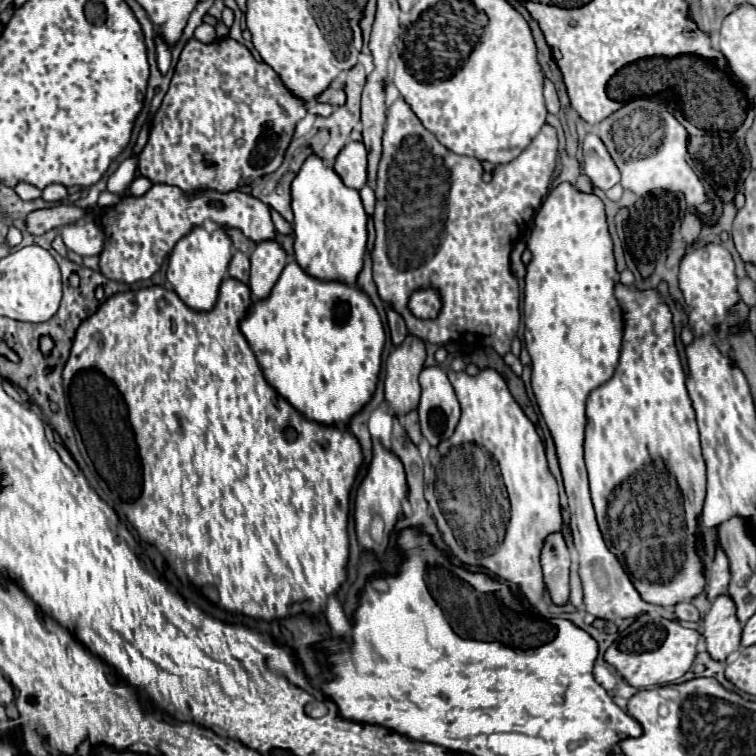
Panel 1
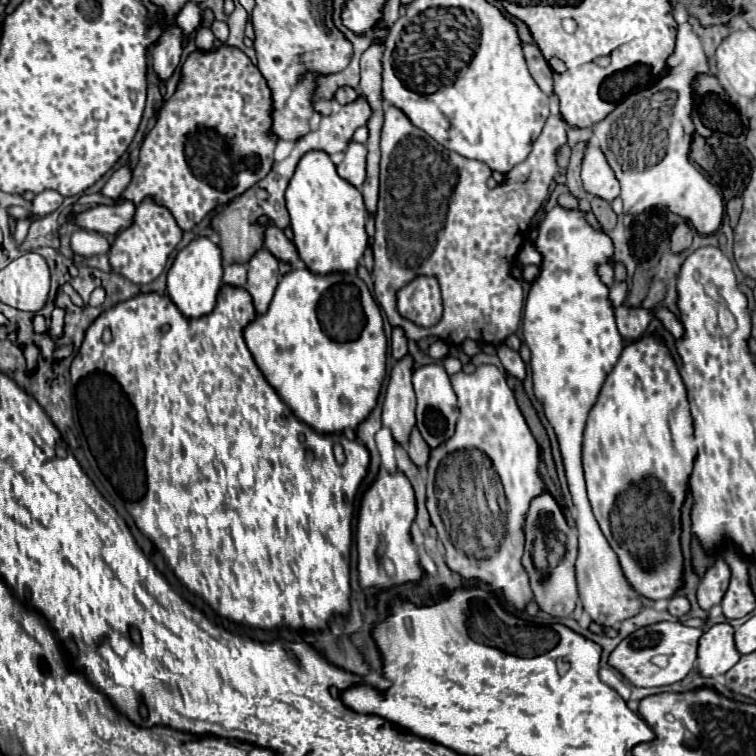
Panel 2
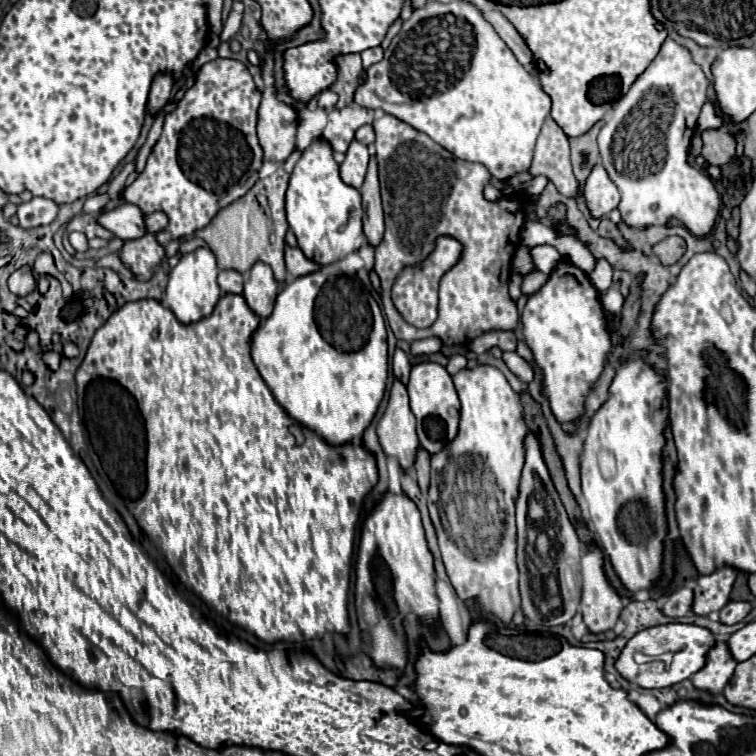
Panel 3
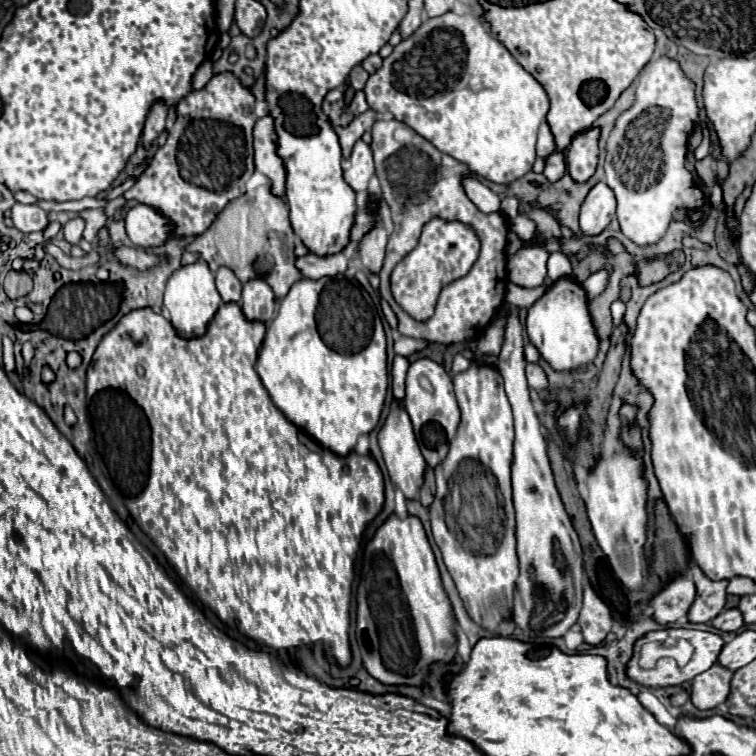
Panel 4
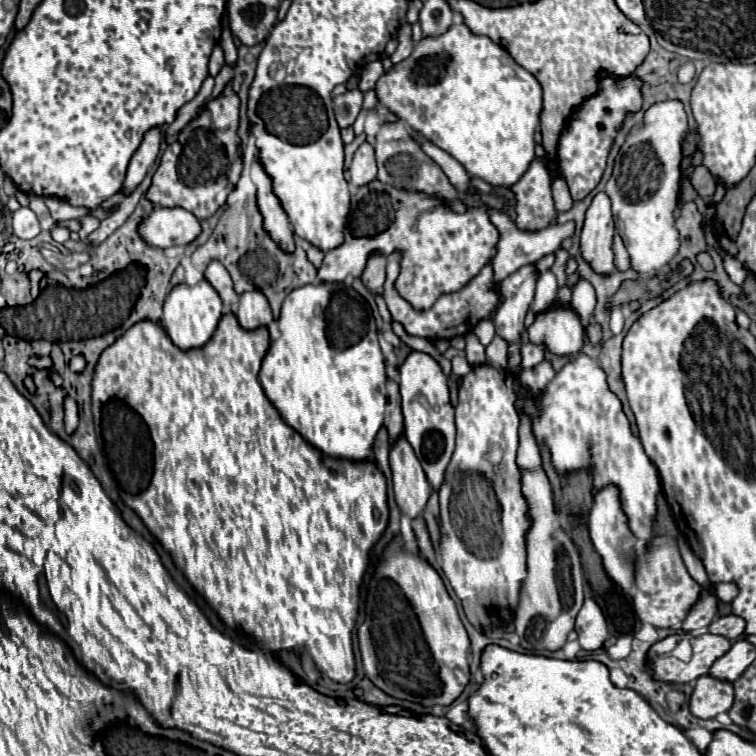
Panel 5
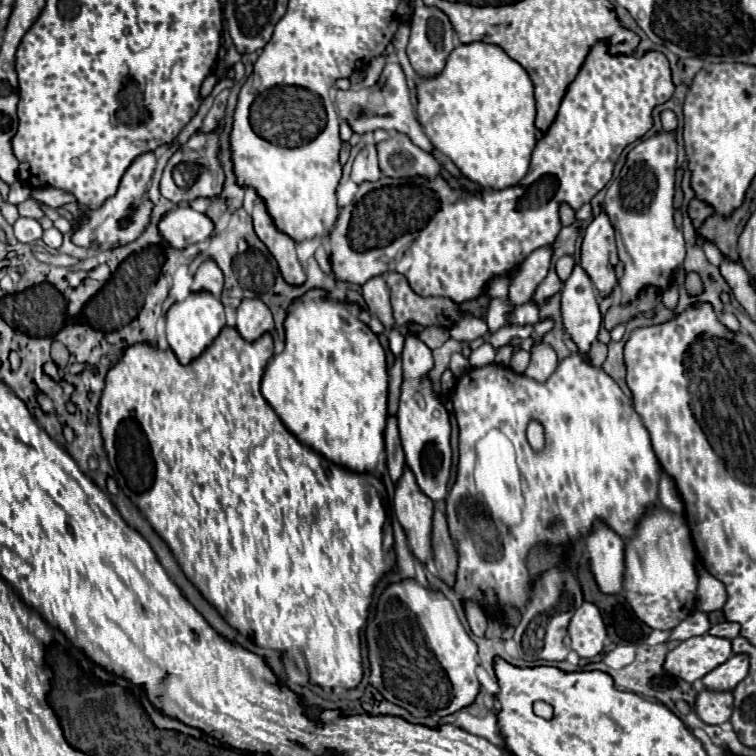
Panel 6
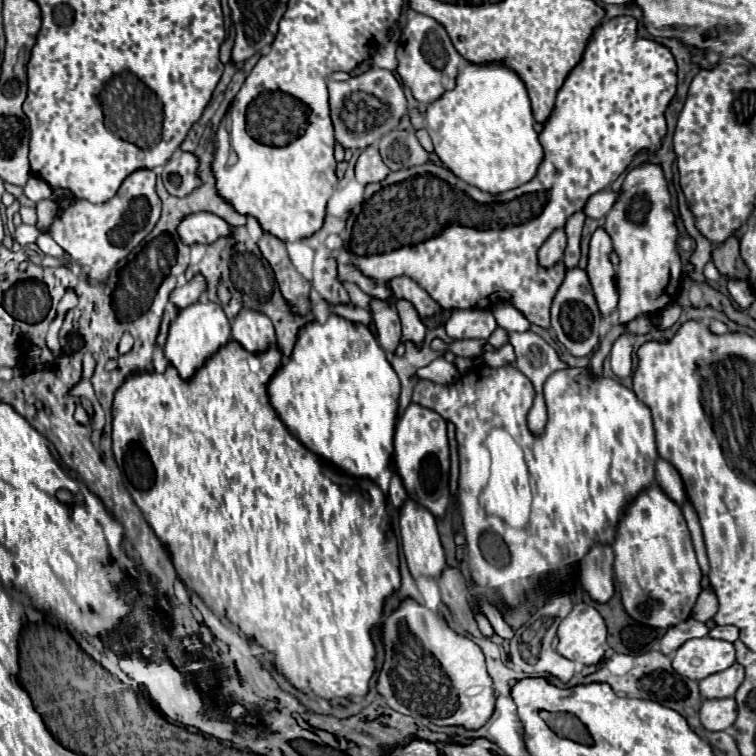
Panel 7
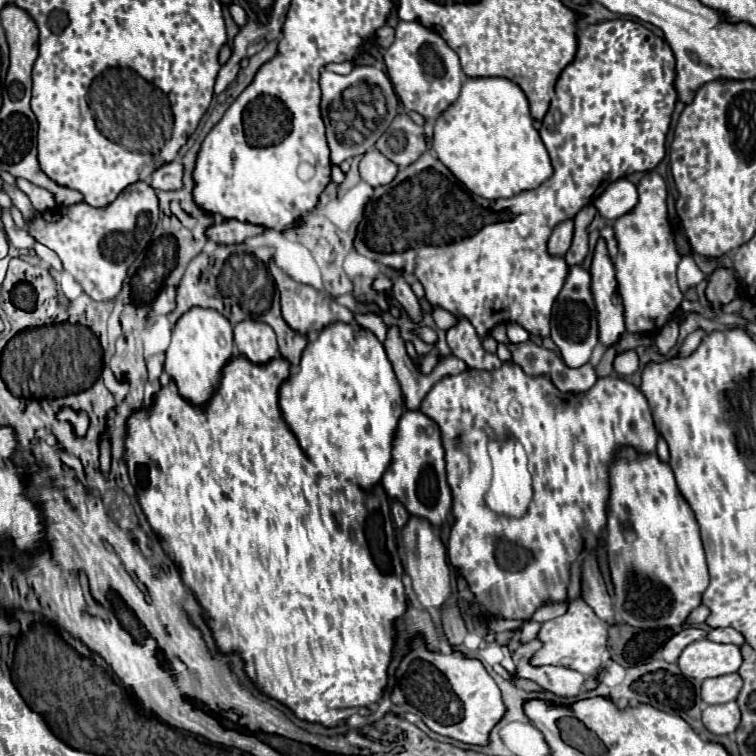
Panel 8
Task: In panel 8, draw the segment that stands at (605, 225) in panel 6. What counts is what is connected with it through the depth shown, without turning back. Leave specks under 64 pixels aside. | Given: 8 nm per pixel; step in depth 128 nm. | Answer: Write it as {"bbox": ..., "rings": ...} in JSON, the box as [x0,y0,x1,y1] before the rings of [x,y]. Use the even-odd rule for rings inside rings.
{"bbox":[592,238,626,346],"rings":[[[600,238],[592,260],[592,296],[598,312],[598,338],[606,346],[614,346],[626,332],[624,306],[618,294],[612,260],[608,258],[606,242]]]}

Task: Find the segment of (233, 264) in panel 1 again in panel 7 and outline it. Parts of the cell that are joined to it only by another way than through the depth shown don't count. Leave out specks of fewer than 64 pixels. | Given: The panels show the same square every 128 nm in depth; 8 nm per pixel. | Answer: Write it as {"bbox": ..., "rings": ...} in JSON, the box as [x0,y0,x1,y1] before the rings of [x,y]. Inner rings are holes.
{"bbox":[170,276,204,310],"rings":[[[196,276],[196,278],[190,280],[188,284],[184,284],[182,288],[176,286],[176,288],[170,292],[170,302],[172,302],[178,310],[182,310],[182,308],[198,302],[198,300],[200,300],[200,294],[204,294],[204,278]]]}

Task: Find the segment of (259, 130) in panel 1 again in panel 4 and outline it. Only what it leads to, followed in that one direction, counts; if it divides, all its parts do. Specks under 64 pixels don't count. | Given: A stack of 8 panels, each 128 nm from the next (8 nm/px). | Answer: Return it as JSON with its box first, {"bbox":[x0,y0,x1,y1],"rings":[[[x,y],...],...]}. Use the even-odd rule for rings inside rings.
{"bbox":[124,72,256,238],"rings":[[[230,72],[214,74],[214,78],[206,84],[206,88],[188,94],[188,98],[184,98],[184,102],[178,104],[176,122],[168,134],[166,144],[158,148],[150,168],[146,168],[146,172],[138,178],[138,182],[124,192],[125,199],[138,200],[140,204],[152,206],[162,214],[166,214],[176,226],[172,238],[202,234],[210,226],[214,216],[230,200],[244,194],[244,184],[254,172],[252,128],[256,124],[256,118],[252,114],[252,106],[254,106],[252,92],[244,88],[234,74]]]}

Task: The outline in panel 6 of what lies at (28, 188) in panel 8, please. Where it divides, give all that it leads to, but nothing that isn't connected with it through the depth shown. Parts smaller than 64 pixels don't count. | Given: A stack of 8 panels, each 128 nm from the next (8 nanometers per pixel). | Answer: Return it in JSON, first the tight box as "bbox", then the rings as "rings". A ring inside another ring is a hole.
{"bbox":[32,186,76,208],"rings":[[[46,186],[46,188],[34,188],[32,190],[32,198],[38,200],[38,202],[42,202],[42,204],[48,204],[50,208],[62,208],[62,206],[66,206],[70,202],[76,202],[76,198],[70,192],[56,190],[56,188],[50,188],[50,186]]]}

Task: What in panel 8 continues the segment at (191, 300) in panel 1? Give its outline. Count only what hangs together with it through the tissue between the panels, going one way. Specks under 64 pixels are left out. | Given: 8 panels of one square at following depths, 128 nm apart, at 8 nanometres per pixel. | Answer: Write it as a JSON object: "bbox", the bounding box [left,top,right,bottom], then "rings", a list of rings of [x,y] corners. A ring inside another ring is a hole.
{"bbox":[166,308,234,406],"rings":[[[192,308],[180,316],[172,330],[172,342],[166,350],[166,374],[178,386],[178,394],[192,406],[206,406],[220,386],[222,370],[234,356],[234,332],[232,324],[216,310]]]}

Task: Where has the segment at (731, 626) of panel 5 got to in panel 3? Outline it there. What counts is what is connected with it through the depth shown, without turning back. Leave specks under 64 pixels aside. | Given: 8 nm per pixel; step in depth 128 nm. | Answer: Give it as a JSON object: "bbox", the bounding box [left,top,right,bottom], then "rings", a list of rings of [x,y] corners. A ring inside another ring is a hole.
{"bbox":[720,602,752,624],"rings":[[[728,602],[722,610],[720,610],[720,622],[722,624],[738,624],[744,620],[744,616],[752,610],[752,606],[748,602]]]}

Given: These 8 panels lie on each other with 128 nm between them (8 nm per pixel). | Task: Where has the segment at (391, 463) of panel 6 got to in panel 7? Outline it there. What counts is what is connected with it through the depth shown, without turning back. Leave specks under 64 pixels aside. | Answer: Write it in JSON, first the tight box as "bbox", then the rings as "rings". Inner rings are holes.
{"bbox":[390,472,408,510],"rings":[[[394,472],[392,482],[390,482],[390,502],[392,502],[392,506],[394,506],[396,510],[400,510],[400,508],[404,506],[406,498],[408,498],[408,496],[404,494],[404,486],[402,486],[400,478],[396,478],[396,472]]]}

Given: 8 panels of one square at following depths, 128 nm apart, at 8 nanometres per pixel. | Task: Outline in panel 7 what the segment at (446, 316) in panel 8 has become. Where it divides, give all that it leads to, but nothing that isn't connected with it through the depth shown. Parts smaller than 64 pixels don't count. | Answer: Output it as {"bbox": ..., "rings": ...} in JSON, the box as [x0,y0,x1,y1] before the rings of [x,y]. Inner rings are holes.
{"bbox":[444,310,570,390],"rings":[[[454,310],[444,324],[446,334],[454,340],[464,338],[488,338],[496,328],[496,320],[490,310]],[[508,332],[508,342],[514,346],[516,354],[516,366],[522,374],[526,374],[534,388],[540,390],[544,380],[558,370],[570,368],[566,362],[560,360],[558,352],[546,344],[538,334],[534,332]]]}

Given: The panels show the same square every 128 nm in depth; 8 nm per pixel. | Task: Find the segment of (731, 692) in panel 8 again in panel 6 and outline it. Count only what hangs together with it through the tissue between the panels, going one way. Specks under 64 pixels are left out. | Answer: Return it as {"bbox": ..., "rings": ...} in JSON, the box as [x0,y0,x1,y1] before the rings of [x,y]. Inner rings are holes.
{"bbox":[702,654,748,692],"rings":[[[734,654],[728,662],[708,672],[702,678],[702,684],[706,690],[712,692],[732,692],[746,678],[746,674],[748,674],[748,656]]]}

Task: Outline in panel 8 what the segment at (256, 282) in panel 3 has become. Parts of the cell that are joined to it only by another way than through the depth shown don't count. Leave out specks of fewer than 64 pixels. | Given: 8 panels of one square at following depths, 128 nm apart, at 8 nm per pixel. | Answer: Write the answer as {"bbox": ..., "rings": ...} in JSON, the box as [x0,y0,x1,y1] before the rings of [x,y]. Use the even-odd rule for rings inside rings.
{"bbox":[234,322,278,364],"rings":[[[240,322],[234,326],[234,344],[240,356],[252,364],[266,364],[278,356],[274,330],[264,322]]]}

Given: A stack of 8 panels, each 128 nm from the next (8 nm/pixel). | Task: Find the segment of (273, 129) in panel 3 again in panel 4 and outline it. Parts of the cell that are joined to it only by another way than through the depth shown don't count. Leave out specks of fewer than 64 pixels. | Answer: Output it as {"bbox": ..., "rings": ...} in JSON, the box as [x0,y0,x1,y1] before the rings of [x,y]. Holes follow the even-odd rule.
{"bbox":[254,116,284,198],"rings":[[[268,116],[254,126],[254,166],[272,182],[272,194],[284,198],[284,166],[276,158],[276,134],[272,134],[272,118]]]}

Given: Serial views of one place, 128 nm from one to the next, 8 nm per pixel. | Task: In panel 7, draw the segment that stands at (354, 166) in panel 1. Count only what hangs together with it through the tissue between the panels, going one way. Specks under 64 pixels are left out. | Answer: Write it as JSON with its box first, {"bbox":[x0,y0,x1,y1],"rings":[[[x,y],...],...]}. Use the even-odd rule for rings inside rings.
{"bbox":[356,146,390,184],"rings":[[[368,146],[356,162],[356,180],[360,184],[372,184],[372,182],[382,182],[388,174],[390,174],[390,170],[384,164],[378,148]]]}

